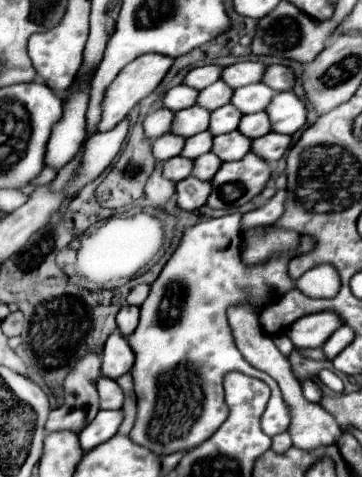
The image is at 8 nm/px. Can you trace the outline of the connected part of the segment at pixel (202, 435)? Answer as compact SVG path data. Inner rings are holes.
M240 212L228 214L200 222L184 232L180 246L152 282L150 294L140 308L140 324L130 336L130 346L136 354L132 376L138 398L138 418L130 438L158 456L192 450L224 424L229 408L224 402L222 380L232 370L256 376L270 386L272 396L262 416L262 430L268 436L276 436L290 426L290 406L284 402L278 384L266 372L250 366L238 352L226 322L226 310L248 302L260 312L270 302L270 294L274 294L274 298L286 294L292 288L292 280L286 272L288 260L312 252L314 238L302 234L296 250L282 252L280 256L274 254L262 264L246 266L240 260L240 220ZM220 324L224 324L224 328L220 328Z

